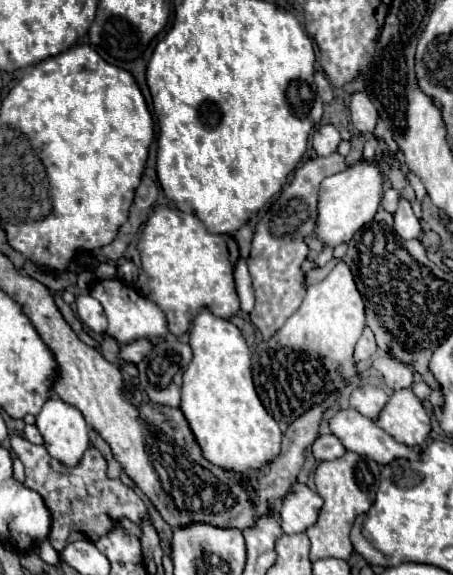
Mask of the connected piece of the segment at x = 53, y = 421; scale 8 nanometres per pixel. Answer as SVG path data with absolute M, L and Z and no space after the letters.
M48 399L36 417L46 451L66 467L76 467L90 445L82 413L62 399Z

